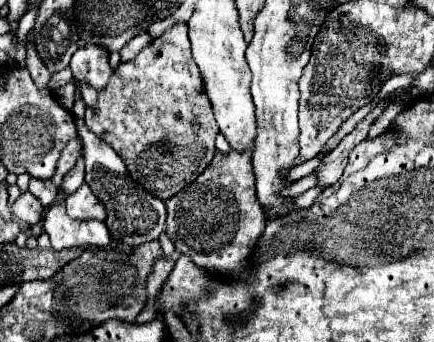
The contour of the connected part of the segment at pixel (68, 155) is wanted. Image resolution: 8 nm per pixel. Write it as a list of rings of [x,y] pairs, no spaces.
[[[72,139],[72,141],[64,147],[62,157],[60,157],[60,163],[58,163],[58,169],[56,169],[56,175],[52,177],[52,181],[54,181],[56,185],[60,185],[62,177],[74,167],[74,163],[78,161],[80,155],[82,155],[82,141],[80,141],[80,139]]]

